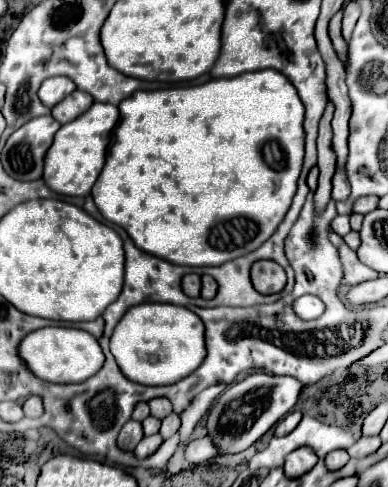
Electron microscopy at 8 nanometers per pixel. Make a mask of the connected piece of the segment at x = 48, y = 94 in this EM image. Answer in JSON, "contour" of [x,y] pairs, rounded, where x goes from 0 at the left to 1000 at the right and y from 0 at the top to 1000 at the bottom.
{"contour":[[[137,156],[137,160],[121,160],[106,181],[101,181],[101,205],[121,218],[121,222],[137,222],[152,205],[162,205],[168,197],[178,197],[198,177],[168,160],[168,156]]]}

